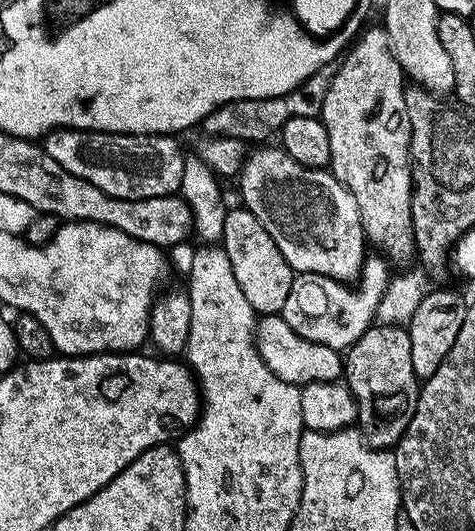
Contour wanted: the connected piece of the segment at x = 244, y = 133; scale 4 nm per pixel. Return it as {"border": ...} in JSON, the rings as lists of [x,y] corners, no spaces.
{"border":[[[325,70],[306,81],[301,88],[278,98],[230,102],[204,119],[203,135],[214,139],[240,139],[247,146],[260,146],[275,137],[294,118],[320,118],[324,115],[326,96],[332,85],[333,73]]]}

